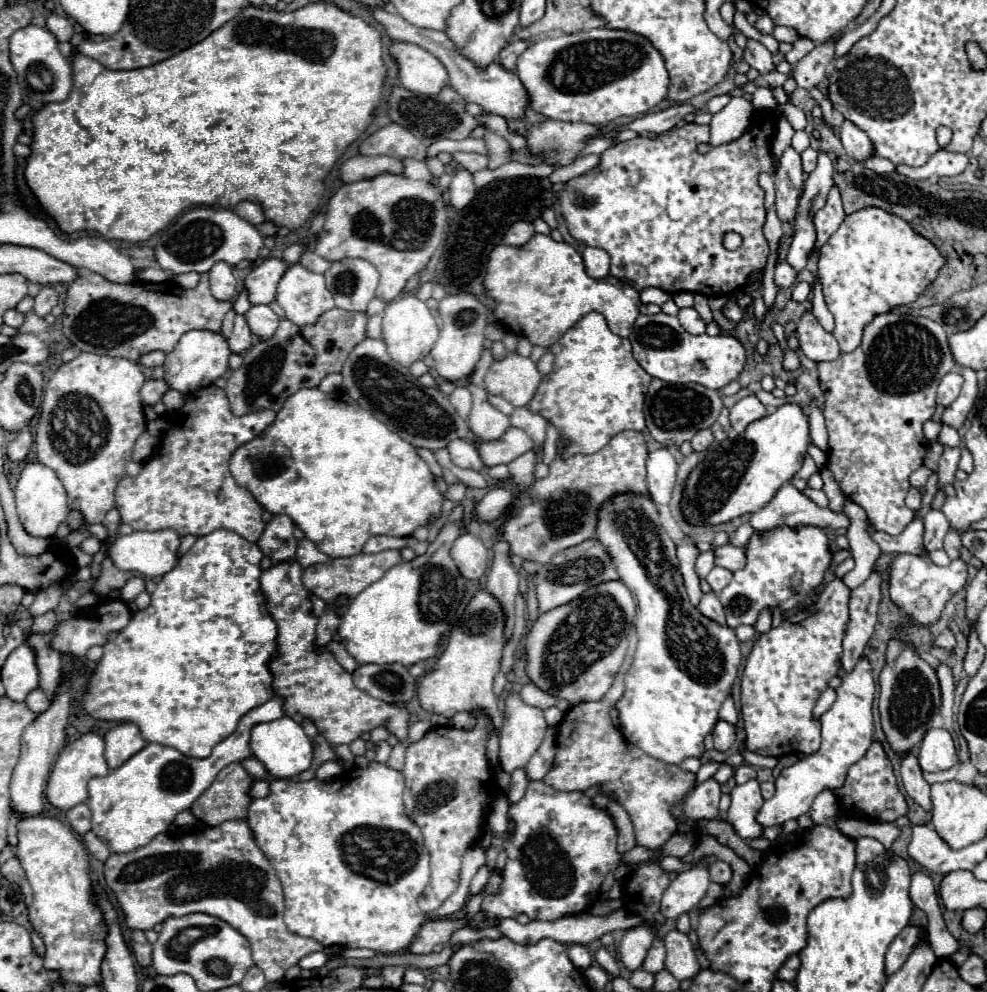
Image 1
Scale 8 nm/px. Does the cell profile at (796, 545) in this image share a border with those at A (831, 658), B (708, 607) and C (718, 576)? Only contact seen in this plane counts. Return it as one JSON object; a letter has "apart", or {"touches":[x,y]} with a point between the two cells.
{"A":{"touches":[806,617]},"B":{"touches":[723,609]},"C":{"touches":[727,584]}}

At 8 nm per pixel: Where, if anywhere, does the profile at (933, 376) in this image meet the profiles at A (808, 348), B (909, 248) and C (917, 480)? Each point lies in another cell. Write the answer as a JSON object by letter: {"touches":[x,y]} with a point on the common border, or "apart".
{"A":{"touches":[829,360]},"B":{"touches":[864,329]},"C":{"touches":[912,473]}}

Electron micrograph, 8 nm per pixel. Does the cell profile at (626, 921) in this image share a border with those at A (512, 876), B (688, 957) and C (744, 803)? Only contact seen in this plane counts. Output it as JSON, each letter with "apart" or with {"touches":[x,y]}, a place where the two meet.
{"A":{"touches":[559,918]},"B":"apart","C":"apart"}

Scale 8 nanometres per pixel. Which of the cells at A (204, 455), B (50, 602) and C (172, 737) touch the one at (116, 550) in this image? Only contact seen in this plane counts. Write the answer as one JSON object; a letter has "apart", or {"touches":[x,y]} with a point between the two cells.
{"A":{"touches":[159,530]},"B":"apart","C":{"touches":[169,570]}}

